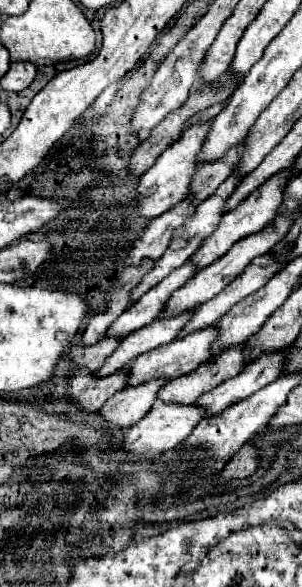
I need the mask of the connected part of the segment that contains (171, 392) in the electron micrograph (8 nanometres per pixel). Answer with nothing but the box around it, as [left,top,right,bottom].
[157,345,243,405]

